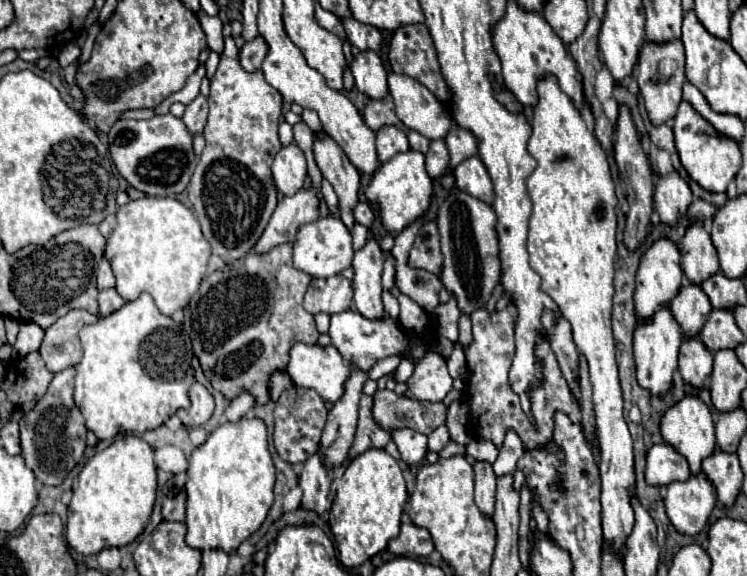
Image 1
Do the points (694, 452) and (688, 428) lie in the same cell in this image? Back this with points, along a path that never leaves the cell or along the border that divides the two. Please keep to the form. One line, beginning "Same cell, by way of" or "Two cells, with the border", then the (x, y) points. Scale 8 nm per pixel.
Same cell, by way of (691, 440)

